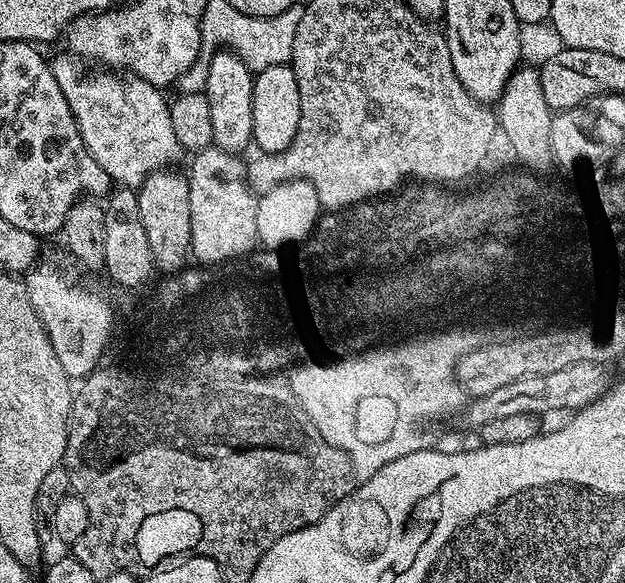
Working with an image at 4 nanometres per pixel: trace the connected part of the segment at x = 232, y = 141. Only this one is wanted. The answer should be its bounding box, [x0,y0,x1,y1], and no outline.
[203,50,254,153]

